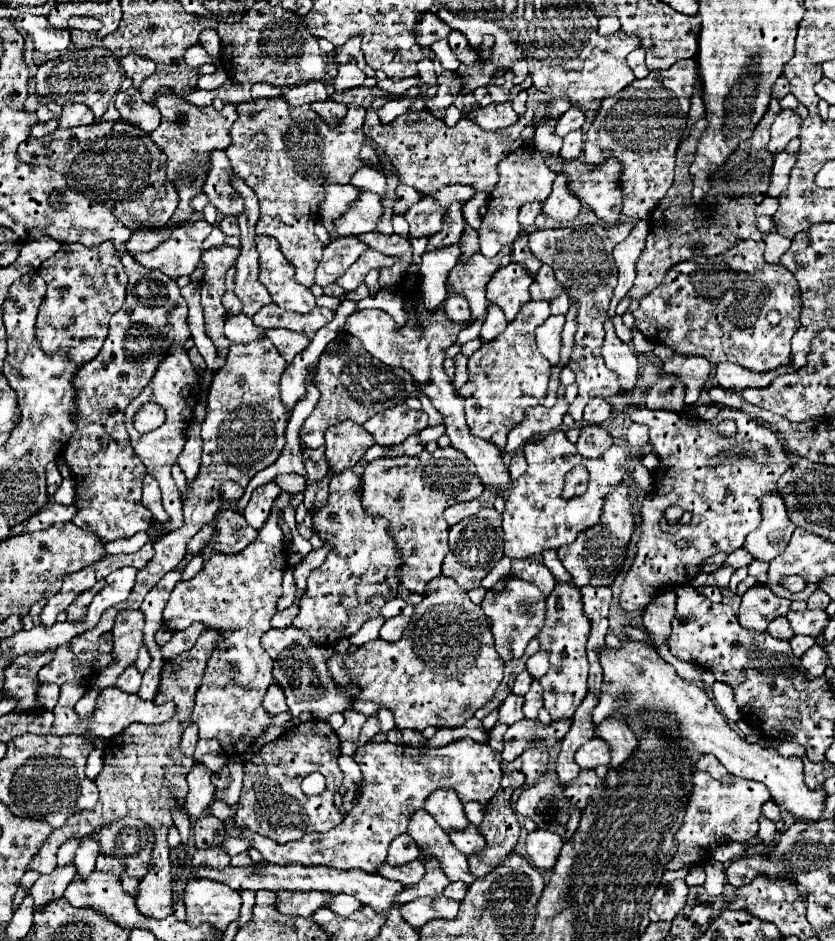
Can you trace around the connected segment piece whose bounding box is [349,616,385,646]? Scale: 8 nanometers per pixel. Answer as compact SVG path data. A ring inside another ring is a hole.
M377 616L375 620L367 620L365 626L363 626L355 636L349 638L349 642L355 644L355 646L362 646L365 642L377 638L377 636L379 636L379 630L381 630L381 626L383 626L383 622L385 622L385 620L383 620L381 616Z

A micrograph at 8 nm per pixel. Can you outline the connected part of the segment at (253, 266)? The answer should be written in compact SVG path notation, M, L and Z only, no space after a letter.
M237 174L231 176L231 184L233 184L233 188L243 196L243 200L245 200L245 212L239 216L241 256L239 256L237 262L235 262L235 270L237 270L237 274L235 274L235 294L237 294L237 296L241 298L241 302L243 302L243 314L249 316L249 318L253 318L259 308L263 308L263 306L267 306L267 304L273 302L271 296L269 296L269 292L267 292L267 288L263 288L263 284L259 282L259 256L257 256L257 250L255 250L255 224L257 224L257 220L259 220L259 202L257 202L255 192L253 192L243 180L239 180Z

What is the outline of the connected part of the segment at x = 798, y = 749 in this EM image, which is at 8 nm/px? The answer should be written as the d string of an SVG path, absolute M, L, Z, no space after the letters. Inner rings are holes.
M783 740L779 743L777 747L777 751L781 756L788 758L791 756L797 756L799 758L805 758L806 757L806 751L803 746L794 743L794 742L789 742L787 740Z

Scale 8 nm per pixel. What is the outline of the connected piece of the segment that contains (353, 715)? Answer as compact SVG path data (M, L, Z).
M347 710L347 712L343 712L343 716L345 716L345 724L337 730L339 740L341 742L343 740L357 740L357 736L361 732L361 726L365 724L367 718L357 710Z

